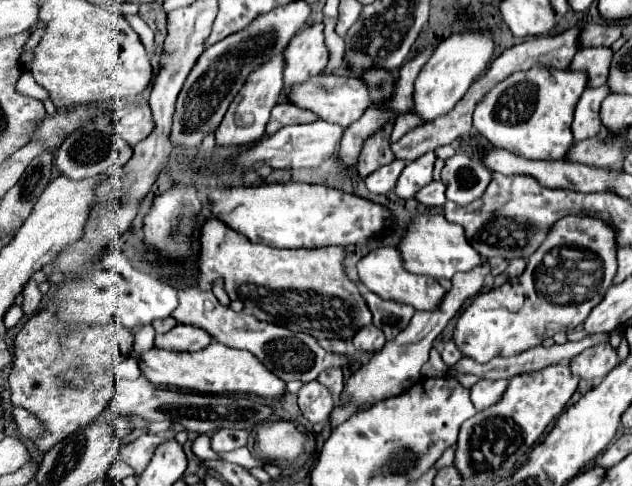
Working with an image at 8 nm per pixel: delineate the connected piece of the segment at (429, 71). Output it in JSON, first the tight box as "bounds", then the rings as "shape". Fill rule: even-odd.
{"bounds":[409,31,493,123],"shape":[[[465,31],[465,33],[455,33],[449,39],[441,41],[431,59],[423,65],[421,73],[415,79],[413,87],[413,107],[409,113],[417,115],[423,123],[429,123],[437,117],[447,115],[467,93],[469,85],[485,71],[489,59],[493,53],[493,39],[491,35],[483,31]]]}

